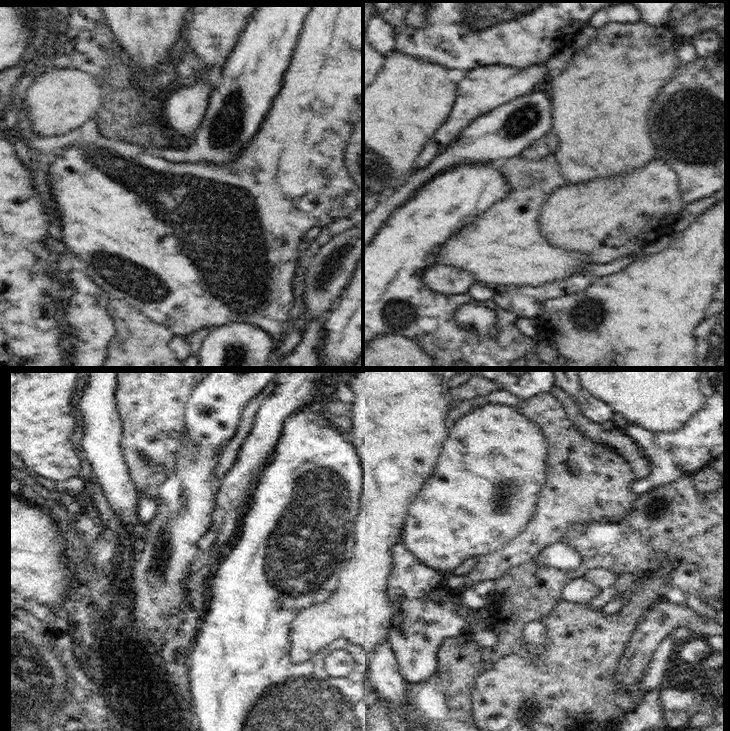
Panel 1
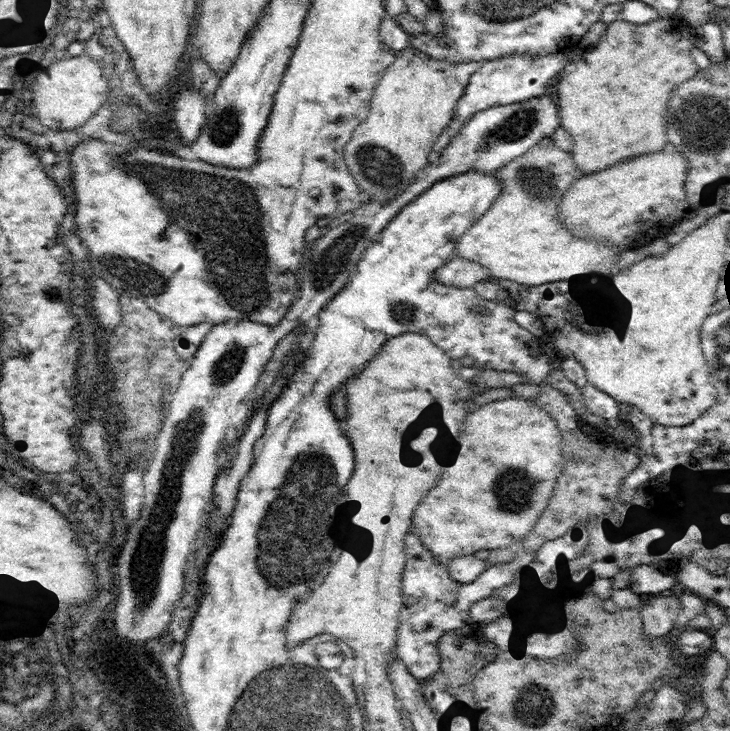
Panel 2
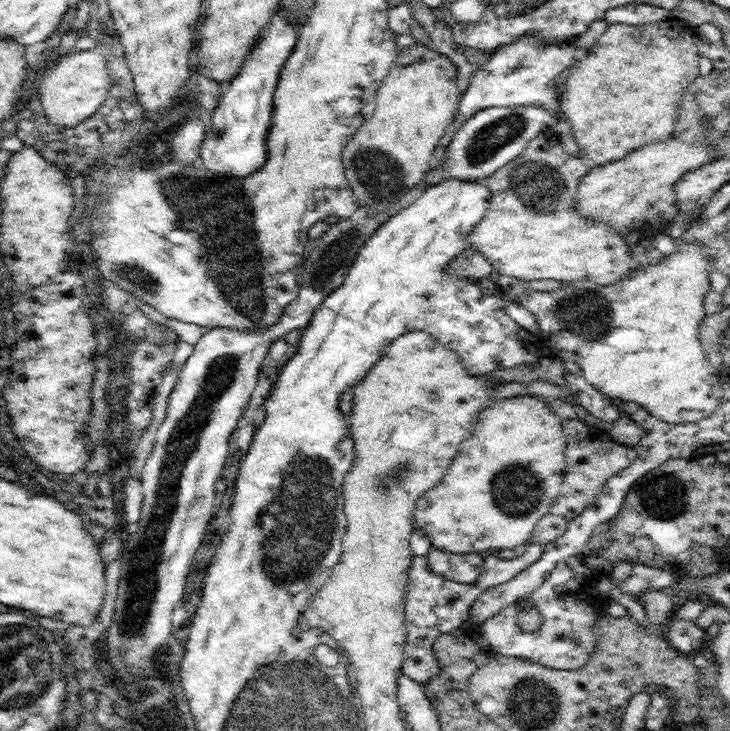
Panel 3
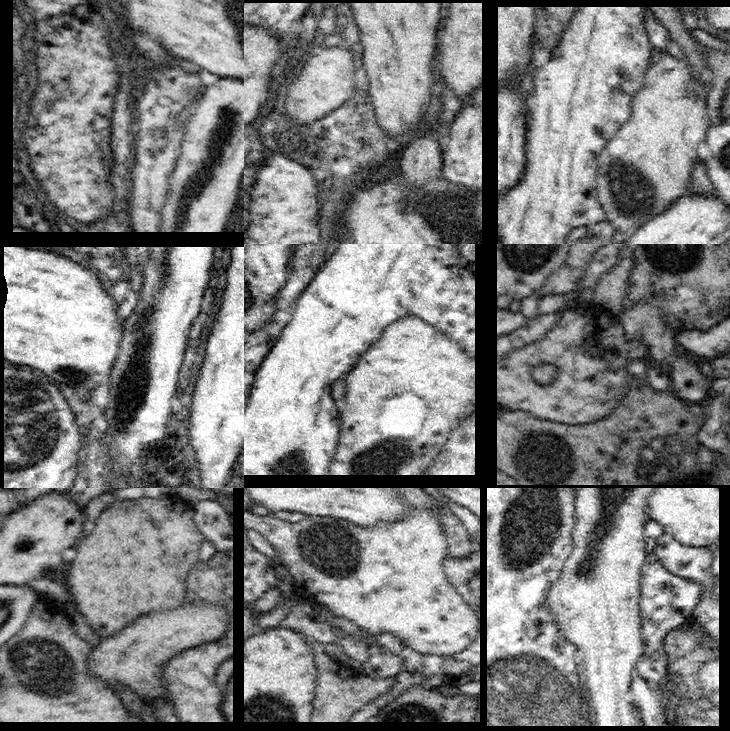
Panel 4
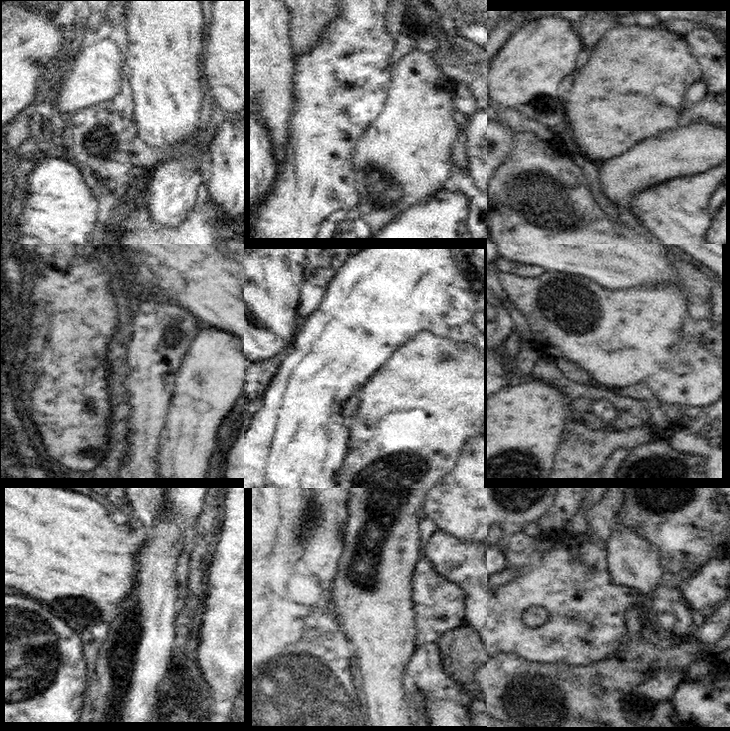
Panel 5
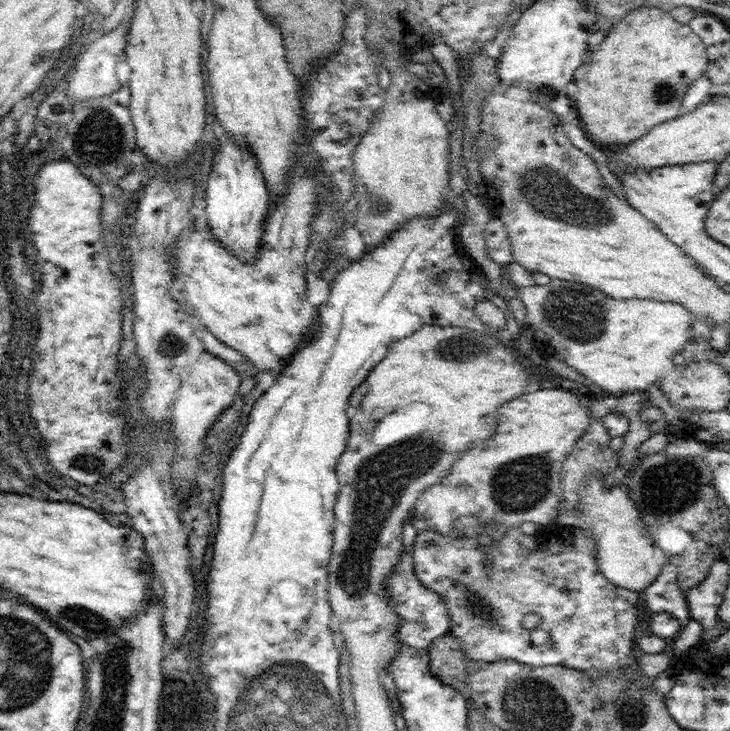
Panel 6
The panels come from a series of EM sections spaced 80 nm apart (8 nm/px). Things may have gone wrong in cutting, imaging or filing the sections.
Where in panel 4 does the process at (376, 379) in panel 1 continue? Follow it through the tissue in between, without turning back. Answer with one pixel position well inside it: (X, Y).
(413, 388)

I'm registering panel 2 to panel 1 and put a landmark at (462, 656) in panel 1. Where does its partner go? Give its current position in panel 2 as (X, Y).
(469, 650)

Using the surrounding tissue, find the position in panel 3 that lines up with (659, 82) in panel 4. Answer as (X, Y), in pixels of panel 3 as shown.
(405, 75)

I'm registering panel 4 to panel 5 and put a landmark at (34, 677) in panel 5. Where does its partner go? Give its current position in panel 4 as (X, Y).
(32, 446)

